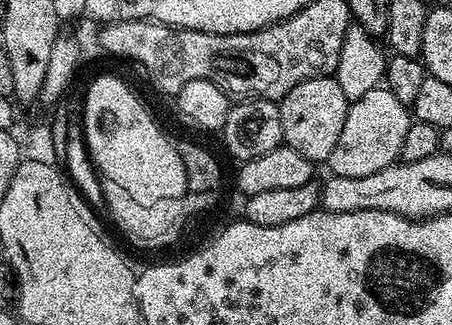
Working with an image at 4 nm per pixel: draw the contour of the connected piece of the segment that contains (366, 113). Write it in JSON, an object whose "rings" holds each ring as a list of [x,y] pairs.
{"rings":[[[387,87],[370,89],[370,93],[349,102],[342,134],[334,144],[334,153],[330,153],[326,161],[327,170],[338,177],[366,177],[393,166],[400,159],[412,122],[409,108],[404,107]]]}

